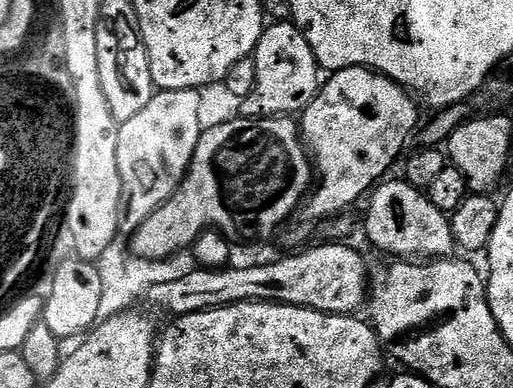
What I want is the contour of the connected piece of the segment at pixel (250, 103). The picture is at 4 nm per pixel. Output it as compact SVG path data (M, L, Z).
M276 20L265 25L262 36L256 45L256 75L254 76L254 92L239 103L239 113L245 118L279 118L281 116L299 115L316 99L322 85L322 71L310 44L306 44L306 36L291 20Z

